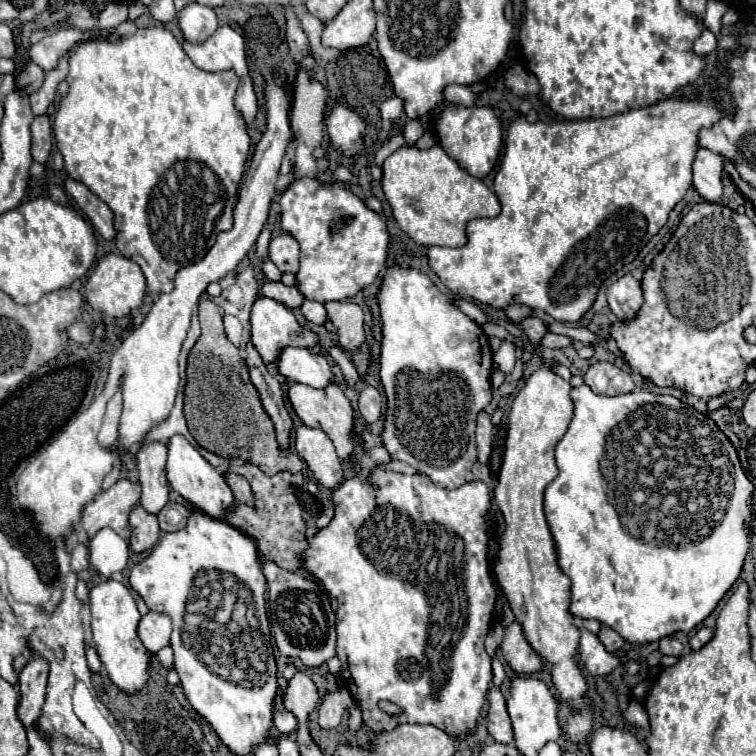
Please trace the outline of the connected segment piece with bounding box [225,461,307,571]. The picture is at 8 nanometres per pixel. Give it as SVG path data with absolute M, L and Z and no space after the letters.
M249 461L241 463L241 465L229 465L225 469L225 475L231 475L231 473L239 473L249 481L253 495L255 495L255 507L235 503L233 509L225 511L225 521L231 523L233 527L245 531L247 535L251 535L257 541L257 549L259 549L261 557L275 561L279 567L283 567L287 571L297 571L301 567L299 555L307 547L307 539L305 539L305 521L301 517L301 507L293 493L293 487L303 485L303 474L283 471L277 475L265 475L257 465L249 463Z

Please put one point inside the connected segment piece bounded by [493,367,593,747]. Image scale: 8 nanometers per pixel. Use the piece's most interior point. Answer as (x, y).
(539, 593)

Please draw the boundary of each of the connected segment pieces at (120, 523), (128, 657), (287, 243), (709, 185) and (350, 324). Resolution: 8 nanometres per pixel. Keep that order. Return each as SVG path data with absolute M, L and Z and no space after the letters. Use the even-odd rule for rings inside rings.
M119 479L109 489L97 493L95 499L85 505L81 517L81 525L87 533L87 539L91 539L103 527L111 527L123 539L127 539L131 535L127 515L139 501L139 497L141 497L139 483L131 483L129 479Z
M91 579L87 581L89 587L89 607L91 607L91 629L93 629L93 643L95 649L105 665L109 679L123 691L135 693L147 681L147 667L149 667L149 653L145 651L143 643L137 637L137 623L141 619L133 595L127 585L115 579Z
M287 233L273 237L269 243L269 259L277 267L283 267L285 273L295 273L299 269L299 245L297 245L297 241Z
M701 147L693 163L693 187L703 199L719 201L723 193L721 173L723 173L723 157Z
M329 301L325 303L327 319L337 329L337 343L347 351L355 351L363 341L363 311L351 301Z

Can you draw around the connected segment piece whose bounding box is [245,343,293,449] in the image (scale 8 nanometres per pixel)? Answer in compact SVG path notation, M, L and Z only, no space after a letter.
M249 343L247 347L247 357L245 357L245 363L249 367L249 373L251 373L251 381L255 385L255 389L259 391L259 397L261 397L261 403L267 411L267 415L271 417L273 425L275 425L275 433L277 433L277 439L281 443L281 447L285 449L289 445L289 433L291 433L291 427L293 427L293 421L283 405L283 391L281 391L281 385L275 377L269 375L261 355L257 355L257 349L253 347L253 343Z

